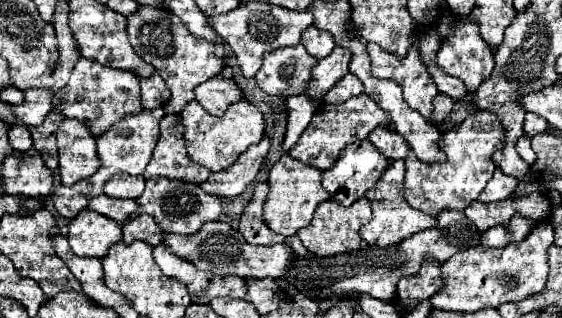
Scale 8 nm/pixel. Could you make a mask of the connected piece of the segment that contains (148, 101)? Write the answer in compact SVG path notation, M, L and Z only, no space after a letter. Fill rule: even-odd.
M157 74L155 78L149 80L141 80L141 100L145 108L157 108L163 106L167 100L171 98L167 84L163 82L163 78Z

